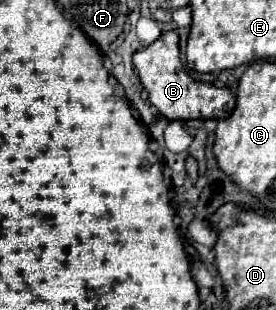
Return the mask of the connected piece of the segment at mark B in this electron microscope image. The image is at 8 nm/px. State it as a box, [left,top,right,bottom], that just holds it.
[133,31,235,121]

